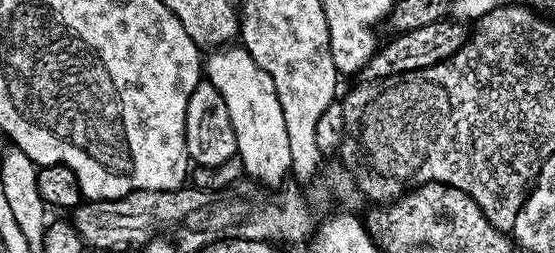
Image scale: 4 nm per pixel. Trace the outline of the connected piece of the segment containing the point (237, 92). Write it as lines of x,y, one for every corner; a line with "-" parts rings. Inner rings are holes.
223,45
211,50
204,59
204,75
219,90
227,105
228,117
231,118
232,129
235,130
237,156
243,161
245,174
251,180
262,184
263,188
275,189
291,174
290,154
288,153
288,129
284,129
284,109
280,109
280,101
274,92
272,77
252,61
245,47
241,45

